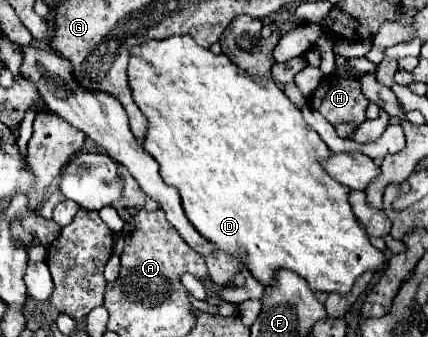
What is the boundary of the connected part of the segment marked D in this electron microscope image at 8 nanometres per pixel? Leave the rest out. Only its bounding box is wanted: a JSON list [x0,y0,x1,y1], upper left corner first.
[127,36,385,294]

